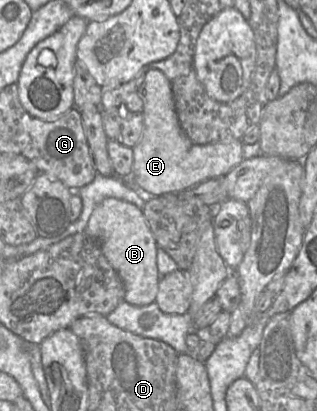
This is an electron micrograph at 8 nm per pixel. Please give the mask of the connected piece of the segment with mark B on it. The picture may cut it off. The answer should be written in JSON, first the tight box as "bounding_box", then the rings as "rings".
{"bounding_box":[84,198,160,306],"rings":[[[105,198],[95,207],[84,232],[99,242],[102,253],[120,276],[126,302],[135,306],[147,306],[155,302],[160,281],[158,246],[142,210],[127,201]]]}

